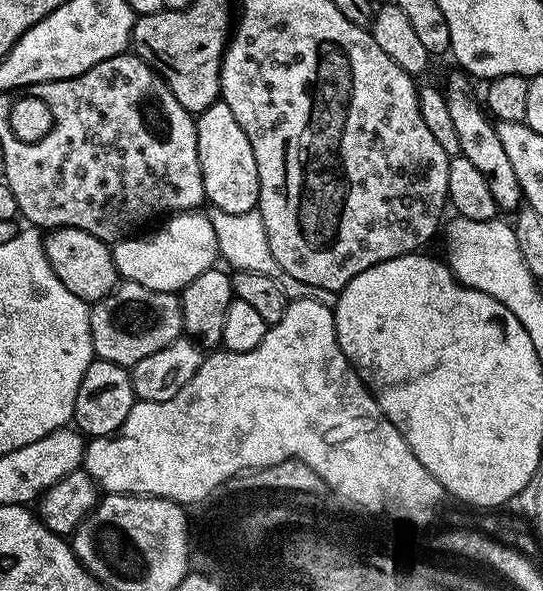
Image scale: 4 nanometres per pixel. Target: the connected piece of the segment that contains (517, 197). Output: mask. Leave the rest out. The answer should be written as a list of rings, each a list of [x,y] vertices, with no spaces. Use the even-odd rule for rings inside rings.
[[[454,70],[454,73],[444,83],[448,111],[452,113],[452,122],[456,126],[456,134],[460,138],[460,154],[484,174],[484,182],[488,182],[488,190],[492,190],[492,198],[496,198],[499,213],[517,213],[523,207],[524,197],[522,187],[516,178],[516,170],[512,167],[511,160],[500,143],[500,134],[495,121],[488,115],[485,107],[474,96],[470,96],[471,77],[465,71]]]

